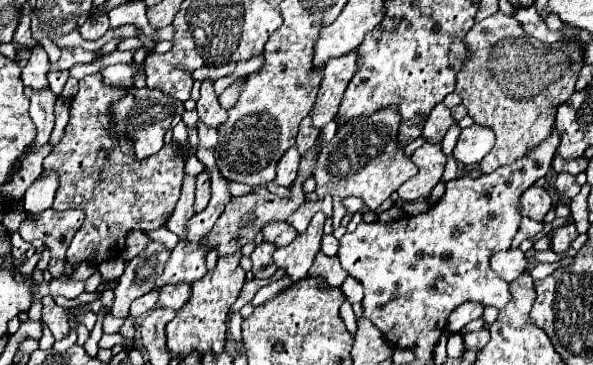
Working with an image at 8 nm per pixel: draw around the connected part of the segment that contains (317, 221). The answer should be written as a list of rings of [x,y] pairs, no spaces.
[[[316,212],[304,234],[298,234],[288,246],[276,248],[274,262],[278,264],[278,268],[284,268],[288,272],[290,280],[298,282],[308,276],[314,256],[320,250],[324,220],[326,216],[322,212]]]

